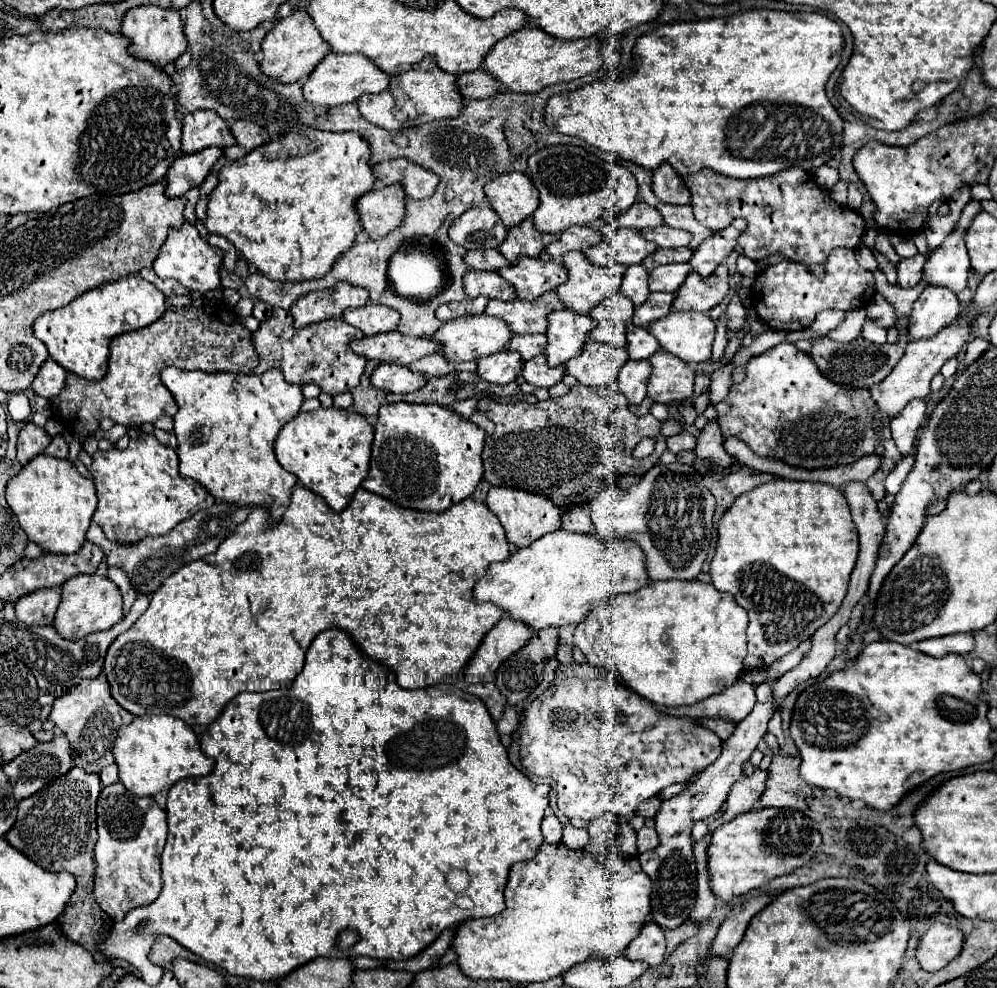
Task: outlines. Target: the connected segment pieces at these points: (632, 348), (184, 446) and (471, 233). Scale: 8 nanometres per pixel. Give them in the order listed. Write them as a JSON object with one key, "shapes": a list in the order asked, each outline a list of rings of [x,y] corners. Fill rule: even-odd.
{"shapes":[[[[631,327],[627,331],[627,353],[633,361],[649,359],[655,351],[659,351],[659,343],[647,327]]],[[[165,367],[161,371],[163,385],[173,391],[179,411],[175,413],[175,435],[179,441],[179,471],[183,477],[199,481],[217,501],[237,503],[237,505],[263,505],[271,509],[271,519],[279,521],[289,507],[291,491],[297,477],[285,471],[275,453],[273,443],[279,429],[299,413],[303,403],[303,393],[299,385],[289,385],[281,371],[265,371],[263,375],[243,375],[243,373],[207,373],[207,371],[181,371],[177,367]]],[[[475,207],[453,221],[449,237],[465,249],[497,249],[507,229],[491,207]]]]}

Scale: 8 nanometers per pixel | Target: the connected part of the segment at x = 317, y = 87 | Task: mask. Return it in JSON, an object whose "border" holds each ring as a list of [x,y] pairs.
{"border":[[[329,53],[313,69],[313,73],[309,73],[307,81],[303,83],[303,97],[313,105],[335,107],[335,105],[357,101],[359,95],[363,93],[381,93],[387,89],[387,85],[389,85],[389,77],[379,67],[375,67],[367,57],[359,53],[353,53],[353,55]]]}

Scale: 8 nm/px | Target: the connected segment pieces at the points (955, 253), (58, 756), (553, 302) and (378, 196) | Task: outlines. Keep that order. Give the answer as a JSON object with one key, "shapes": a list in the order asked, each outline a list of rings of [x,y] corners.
{"shapes":[[[[969,201],[963,207],[961,219],[957,221],[955,229],[947,235],[947,239],[929,255],[925,261],[925,267],[921,271],[923,279],[927,285],[937,285],[937,287],[947,287],[953,293],[961,293],[967,287],[967,277],[969,277],[969,255],[965,249],[963,233],[971,225],[973,217],[981,211],[979,201]]],[[[55,737],[49,743],[37,743],[33,749],[17,755],[13,761],[3,765],[3,773],[13,785],[17,801],[31,797],[43,785],[67,773],[73,767],[69,741]]],[[[543,293],[535,301],[489,301],[485,313],[491,317],[503,319],[511,333],[545,333],[547,329],[547,313],[563,309],[563,303],[559,301],[557,293]]],[[[401,185],[375,187],[355,201],[355,211],[371,239],[393,231],[403,219],[405,191]]]]}

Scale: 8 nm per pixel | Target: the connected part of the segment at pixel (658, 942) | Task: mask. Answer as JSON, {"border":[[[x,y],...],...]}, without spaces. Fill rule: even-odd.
{"border":[[[647,923],[641,927],[637,939],[631,941],[627,951],[623,953],[627,959],[645,961],[649,967],[663,963],[665,959],[665,937],[663,929],[659,929],[655,923]]]}

